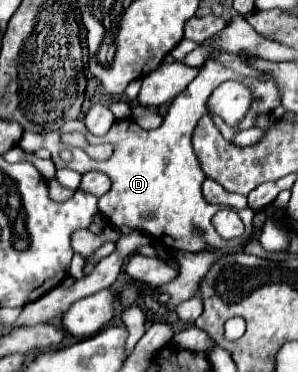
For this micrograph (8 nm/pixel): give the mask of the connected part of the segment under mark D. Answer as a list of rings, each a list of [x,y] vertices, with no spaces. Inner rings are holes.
[[[213,53],[199,69],[197,77],[185,87],[183,93],[179,93],[179,97],[171,103],[171,109],[165,117],[165,121],[161,123],[161,127],[157,129],[141,129],[141,127],[131,118],[117,119],[113,123],[107,135],[103,137],[95,137],[87,131],[83,119],[75,119],[75,121],[67,121],[59,131],[55,133],[25,133],[19,147],[25,151],[37,151],[37,141],[47,143],[47,149],[51,151],[51,159],[55,163],[57,169],[61,167],[69,167],[73,171],[79,173],[87,173],[87,171],[101,171],[111,175],[113,187],[107,195],[99,197],[99,211],[101,215],[115,227],[127,227],[127,229],[135,229],[135,231],[143,231],[147,235],[151,235],[155,241],[159,241],[163,247],[175,251],[175,249],[183,249],[183,251],[203,251],[205,247],[225,247],[229,245],[229,241],[221,239],[221,235],[215,231],[211,219],[213,215],[223,209],[223,205],[211,205],[203,199],[201,195],[201,185],[207,179],[199,159],[193,151],[191,145],[191,137],[195,131],[195,125],[199,123],[199,119],[203,115],[209,115],[207,109],[207,99],[211,97],[213,89],[219,87],[223,81],[241,81],[247,87],[251,87],[253,91],[253,103],[251,109],[247,113],[247,117],[241,121],[241,127],[229,127],[221,117],[211,115],[211,119],[215,121],[215,125],[219,127],[221,135],[235,143],[235,135],[243,129],[251,129],[255,127],[255,121],[259,115],[267,113],[271,115],[271,111],[281,105],[281,91],[275,83],[275,79],[271,79],[265,73],[255,71],[253,67],[247,65],[249,55],[245,53]],[[67,131],[81,131],[85,133],[89,143],[113,143],[115,145],[115,153],[104,161],[96,161],[91,159],[83,149],[77,147],[65,147],[71,149],[73,159],[69,163],[65,163],[59,153],[63,151],[61,145],[61,135]],[[143,215],[151,215],[151,219],[143,219]]]

